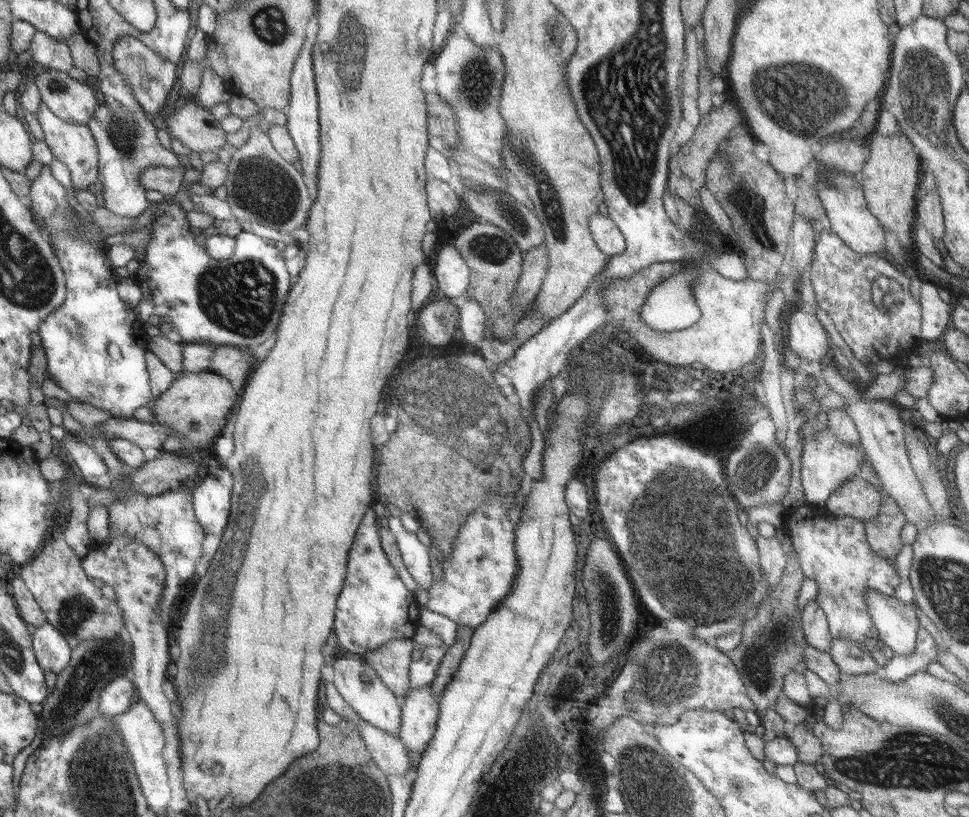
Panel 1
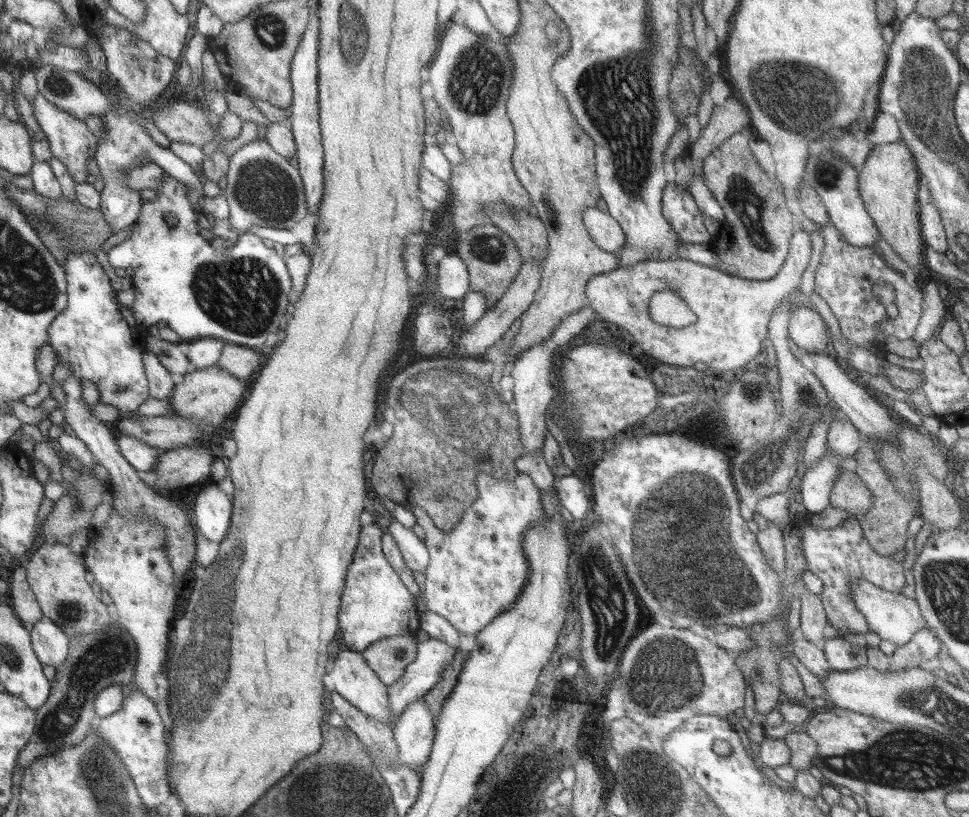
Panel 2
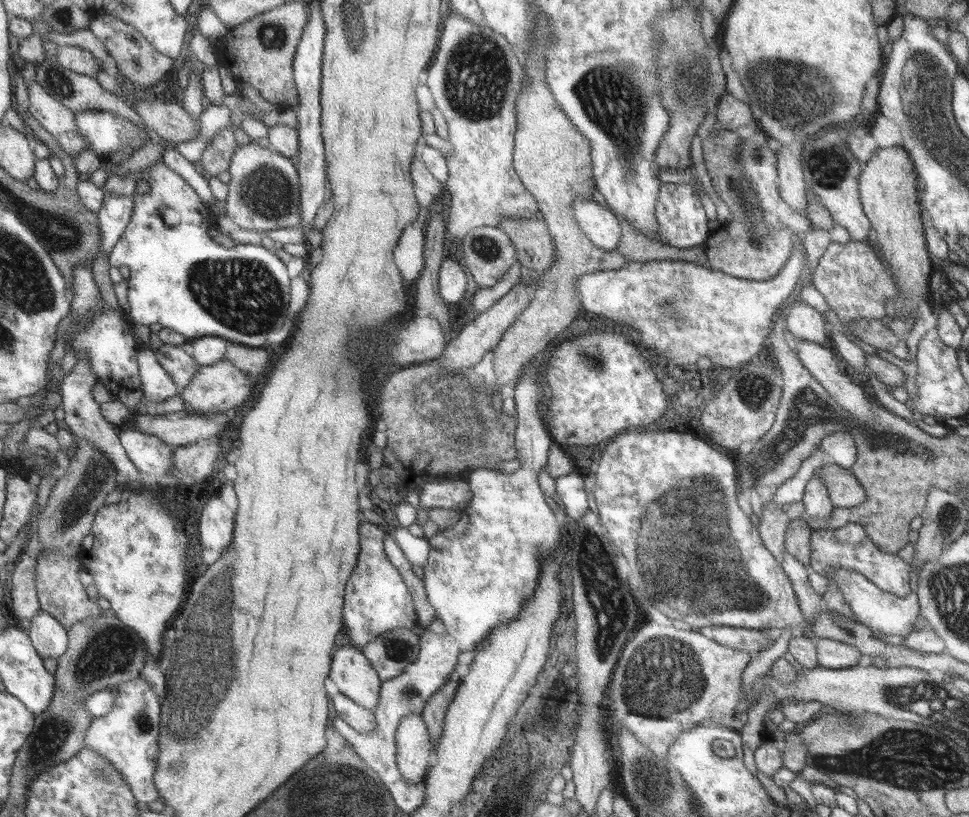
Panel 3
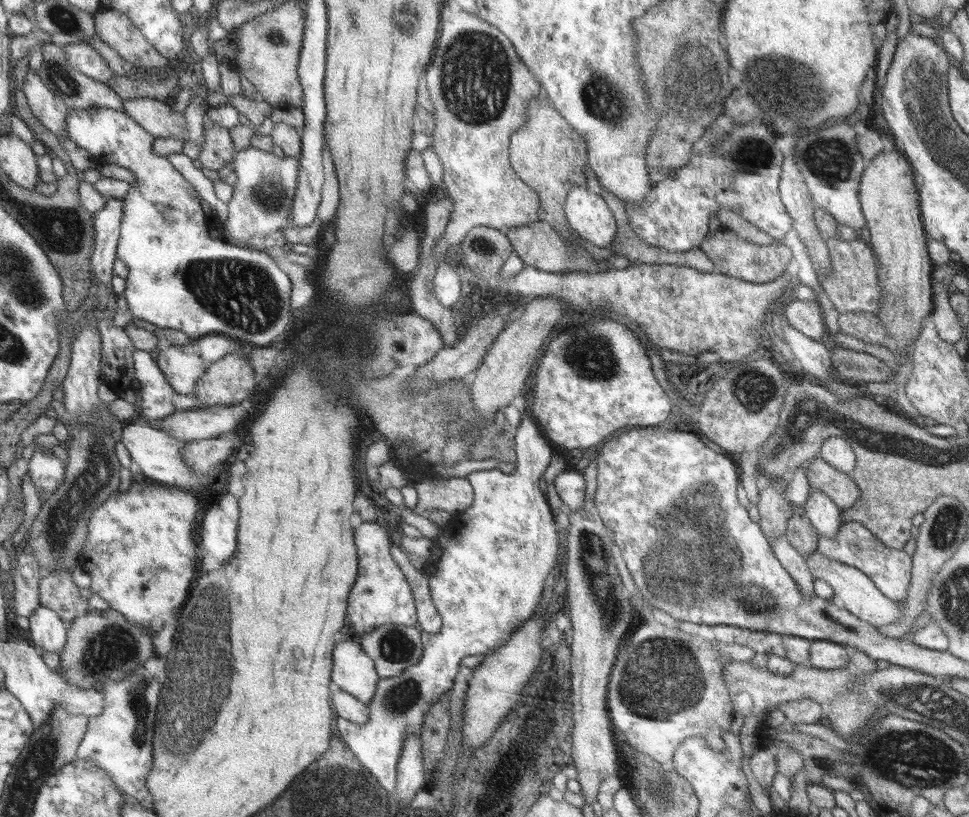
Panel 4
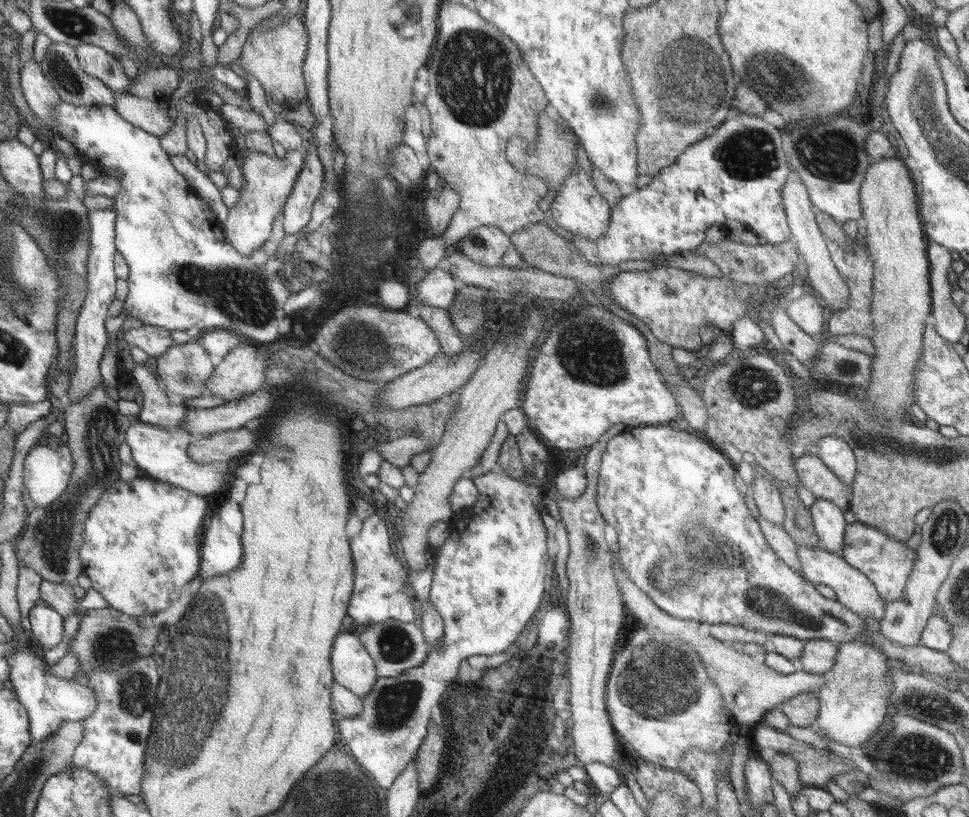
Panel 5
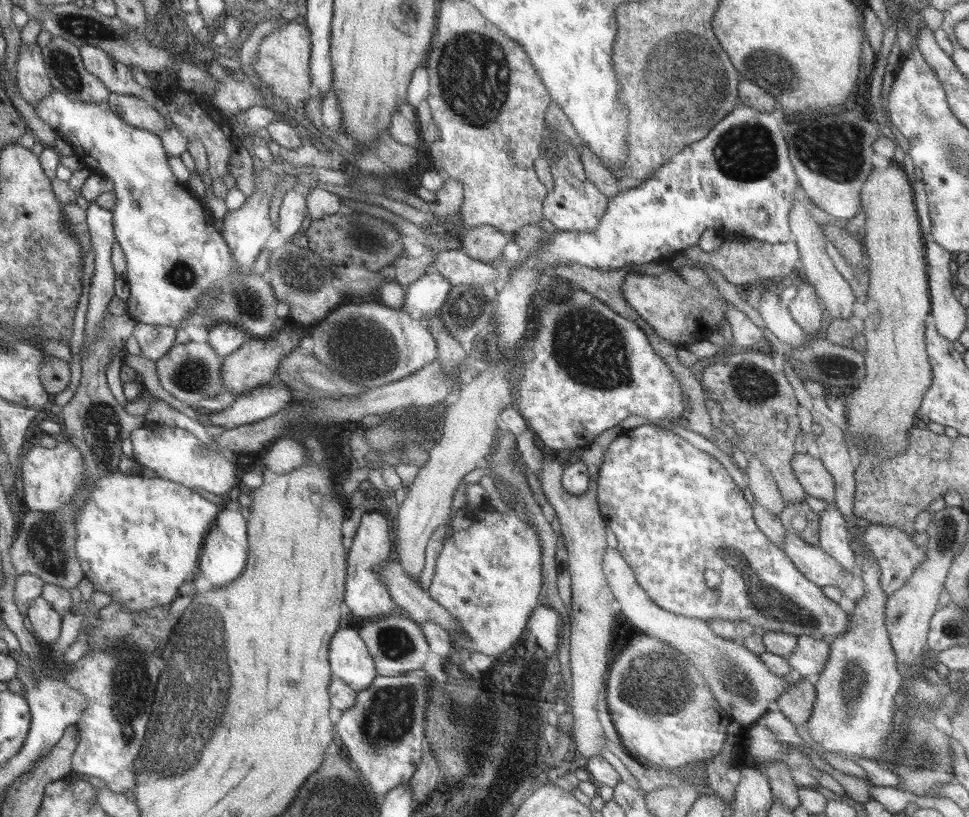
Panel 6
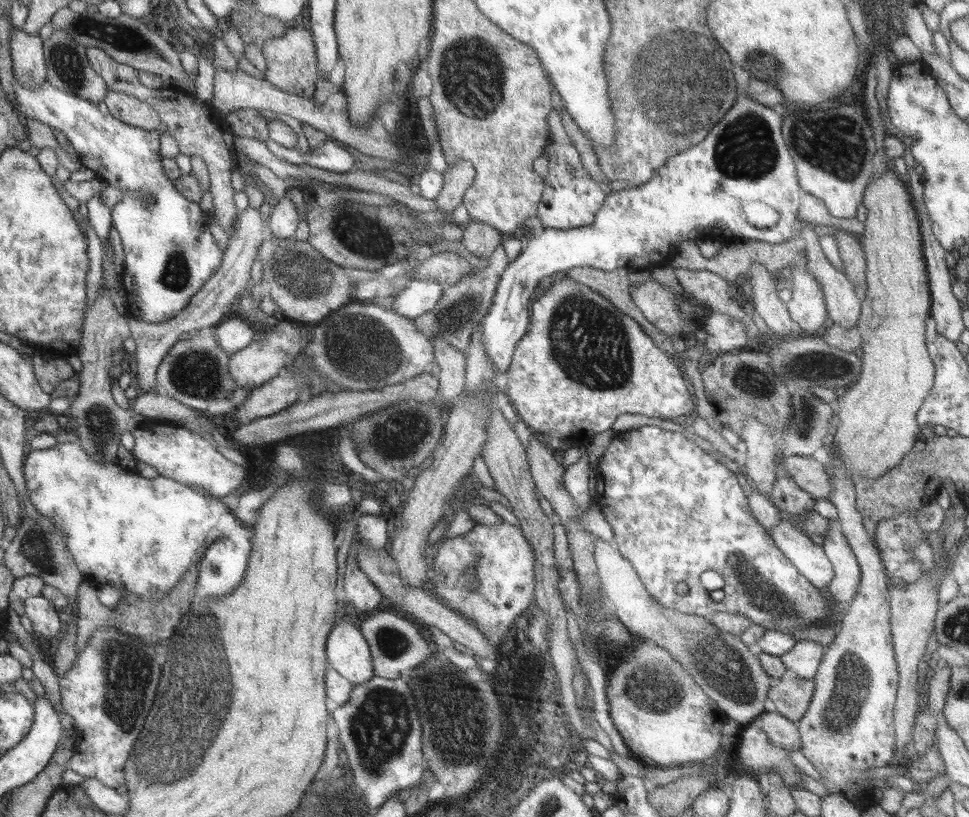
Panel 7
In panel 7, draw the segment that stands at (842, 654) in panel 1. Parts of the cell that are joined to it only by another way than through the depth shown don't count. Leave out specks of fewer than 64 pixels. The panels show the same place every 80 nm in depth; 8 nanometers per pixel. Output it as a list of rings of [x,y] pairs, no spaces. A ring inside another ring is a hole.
[[[799,640],[786,654],[780,656],[788,670],[800,678],[814,679],[826,647],[813,640]]]

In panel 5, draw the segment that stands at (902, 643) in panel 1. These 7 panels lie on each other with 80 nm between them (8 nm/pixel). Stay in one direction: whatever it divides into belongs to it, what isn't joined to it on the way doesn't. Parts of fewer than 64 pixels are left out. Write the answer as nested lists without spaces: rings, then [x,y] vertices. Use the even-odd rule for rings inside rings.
[[[797,544],[797,557],[801,572],[814,585],[826,585],[836,592],[836,601],[863,619],[867,616],[880,621],[884,616],[886,600],[875,589],[874,584],[857,568],[850,566],[844,559],[822,548],[808,548]]]

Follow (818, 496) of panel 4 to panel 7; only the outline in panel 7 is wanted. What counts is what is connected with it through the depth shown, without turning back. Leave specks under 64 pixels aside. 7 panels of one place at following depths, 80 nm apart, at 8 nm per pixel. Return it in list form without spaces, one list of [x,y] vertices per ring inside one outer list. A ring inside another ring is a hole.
[[[836,518],[830,520],[829,527],[827,528],[823,542],[820,544],[825,550],[826,556],[831,560],[834,567],[834,580],[828,586],[828,595],[838,602],[851,601],[859,588],[861,580],[861,568],[859,567],[857,558],[853,553],[853,550],[848,544],[846,535],[841,531],[839,527],[839,520]]]

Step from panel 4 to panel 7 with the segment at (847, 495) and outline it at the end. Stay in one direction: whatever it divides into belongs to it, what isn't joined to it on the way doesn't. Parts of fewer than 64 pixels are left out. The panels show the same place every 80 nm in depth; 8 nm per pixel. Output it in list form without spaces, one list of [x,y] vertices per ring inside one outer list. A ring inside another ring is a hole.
[[[790,456],[783,458],[783,465],[794,482],[814,499],[829,497],[833,485],[825,465],[814,457]]]

